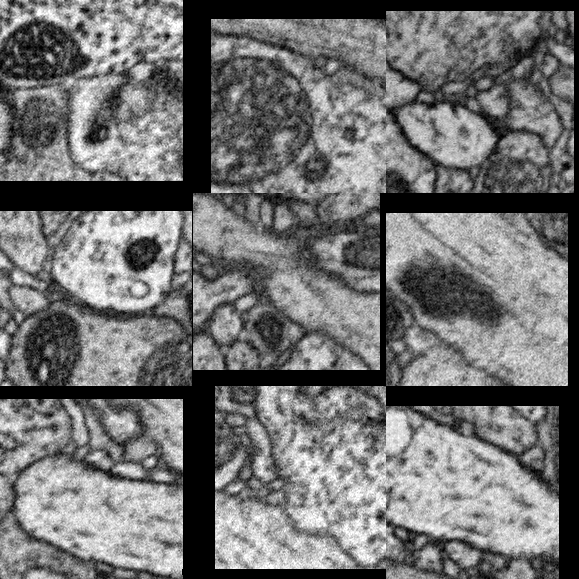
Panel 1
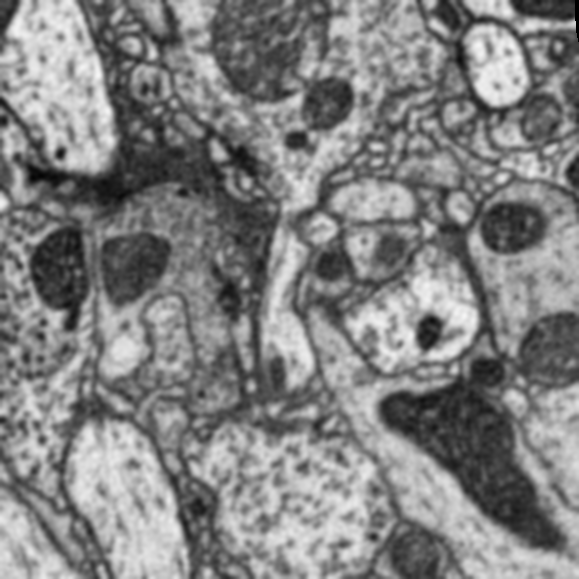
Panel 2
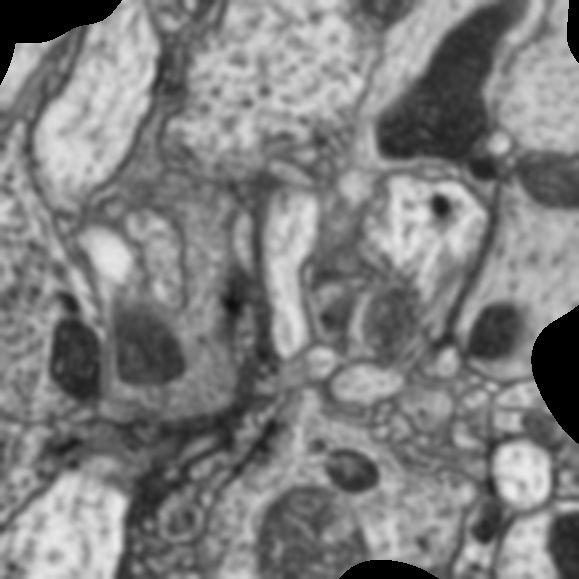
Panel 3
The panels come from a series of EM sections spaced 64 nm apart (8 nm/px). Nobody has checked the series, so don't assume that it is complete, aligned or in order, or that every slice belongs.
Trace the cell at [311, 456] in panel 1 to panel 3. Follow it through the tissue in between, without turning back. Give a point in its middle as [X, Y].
[281, 69]

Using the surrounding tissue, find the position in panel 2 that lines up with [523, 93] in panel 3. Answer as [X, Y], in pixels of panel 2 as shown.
[562, 457]

